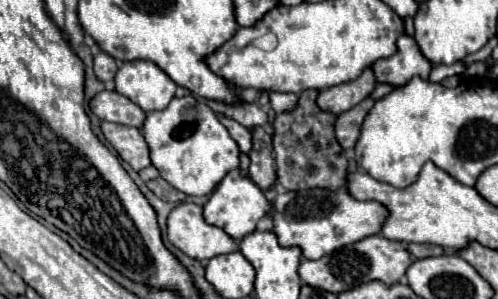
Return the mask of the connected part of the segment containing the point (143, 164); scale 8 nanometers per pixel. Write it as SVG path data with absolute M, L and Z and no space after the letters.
M103 122L101 130L103 130L107 142L119 152L121 160L131 164L133 170L139 172L139 170L151 166L149 146L147 146L139 128L113 124L113 122Z

